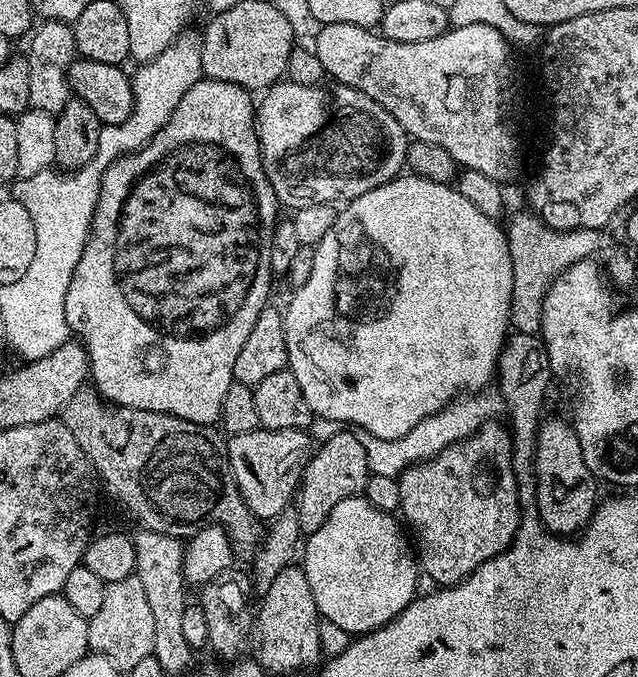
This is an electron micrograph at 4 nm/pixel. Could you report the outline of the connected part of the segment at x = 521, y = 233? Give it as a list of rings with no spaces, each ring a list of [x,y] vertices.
[[[516,212],[506,223],[506,235],[512,259],[512,301],[510,324],[522,334],[537,335],[542,318],[541,302],[548,286],[561,272],[574,262],[595,257],[600,248],[601,233],[594,228],[575,228],[572,232],[560,232],[540,219],[535,212]]]

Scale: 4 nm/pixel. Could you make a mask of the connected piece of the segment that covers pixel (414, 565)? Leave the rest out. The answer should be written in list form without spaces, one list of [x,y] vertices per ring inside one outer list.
[[[363,494],[346,498],[342,502],[338,502],[338,506],[334,506],[334,510],[330,510],[330,518],[326,518],[326,522],[322,522],[322,526],[318,526],[318,530],[314,530],[314,534],[307,537],[302,544],[302,560],[304,556],[302,567],[306,574],[306,582],[310,582],[310,594],[314,594],[316,609],[319,610],[323,619],[334,622],[334,626],[342,626],[342,630],[346,630],[349,634],[373,632],[374,630],[378,630],[382,626],[389,624],[395,616],[400,616],[402,610],[406,610],[408,603],[410,603],[411,600],[417,599],[418,585],[422,572],[418,567],[417,553],[414,551],[413,545],[410,543],[406,532],[406,537],[404,537],[403,531],[405,532],[405,529],[402,527],[401,521],[397,519],[393,513],[384,512],[381,509],[376,508]]]

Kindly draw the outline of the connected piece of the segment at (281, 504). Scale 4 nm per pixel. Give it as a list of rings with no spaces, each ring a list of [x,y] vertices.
[[[258,427],[252,432],[232,436],[226,447],[232,482],[238,486],[246,506],[255,514],[257,520],[271,522],[293,503],[308,459],[314,451],[314,440],[302,428],[270,430]]]

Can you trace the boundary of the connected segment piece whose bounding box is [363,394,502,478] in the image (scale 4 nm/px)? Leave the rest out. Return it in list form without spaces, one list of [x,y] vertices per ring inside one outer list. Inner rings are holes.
[[[468,394],[463,398],[457,398],[452,403],[446,405],[441,412],[435,412],[433,416],[428,416],[418,426],[402,438],[397,440],[387,440],[386,438],[374,438],[365,435],[363,437],[366,448],[366,462],[371,475],[388,475],[399,477],[401,472],[405,472],[411,464],[418,464],[428,460],[431,456],[436,456],[446,446],[450,446],[459,440],[466,440],[481,424],[491,412],[500,412],[502,401],[499,395],[484,396],[488,394]]]

